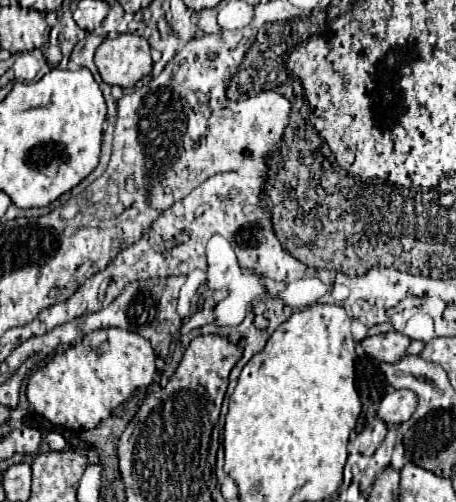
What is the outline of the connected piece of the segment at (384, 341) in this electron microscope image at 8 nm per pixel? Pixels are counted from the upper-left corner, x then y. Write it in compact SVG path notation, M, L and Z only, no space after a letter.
M388 332L388 334L380 334L380 336L368 336L360 344L366 350L366 354L370 354L372 358L394 364L406 354L410 338L406 338L400 332Z

